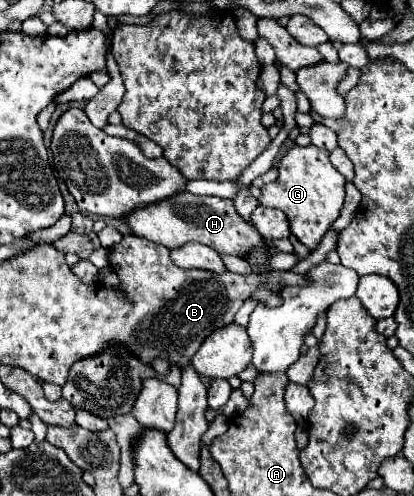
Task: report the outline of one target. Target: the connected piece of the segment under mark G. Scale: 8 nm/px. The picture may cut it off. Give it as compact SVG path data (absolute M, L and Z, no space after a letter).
M317 145L291 147L279 161L279 177L273 187L261 189L259 203L263 207L281 209L291 225L291 233L299 237L311 251L327 233L329 225L339 217L345 197L345 177L329 161L329 151Z

